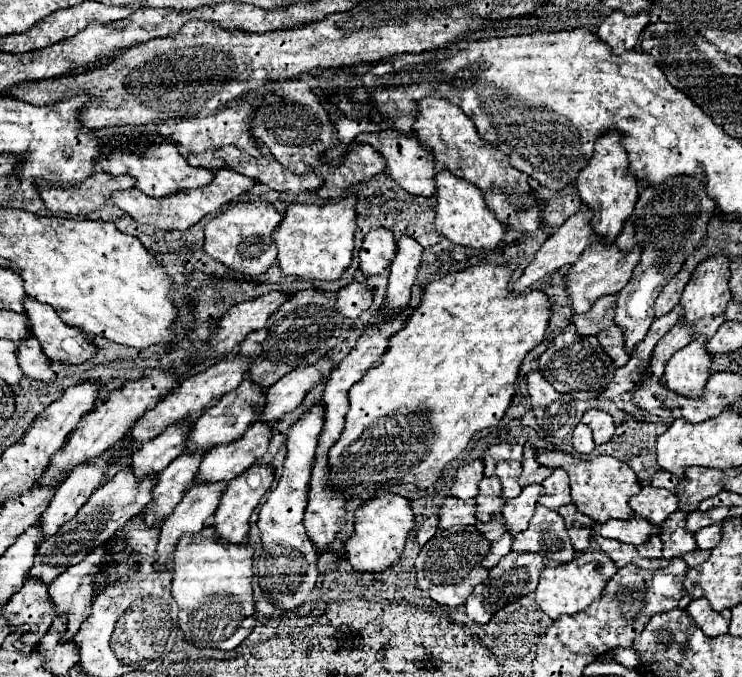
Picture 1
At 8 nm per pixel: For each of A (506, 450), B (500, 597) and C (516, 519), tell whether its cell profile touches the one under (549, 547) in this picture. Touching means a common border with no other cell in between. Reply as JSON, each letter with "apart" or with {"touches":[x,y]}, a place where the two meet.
{"A":"apart","B":{"touches":[539,555]},"C":{"touches":[529,521]}}

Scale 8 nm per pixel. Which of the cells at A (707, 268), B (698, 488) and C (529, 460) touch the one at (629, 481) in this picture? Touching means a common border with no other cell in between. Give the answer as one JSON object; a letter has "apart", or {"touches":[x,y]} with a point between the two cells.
{"A":"apart","B":"apart","C":{"touches":[539,461]}}

